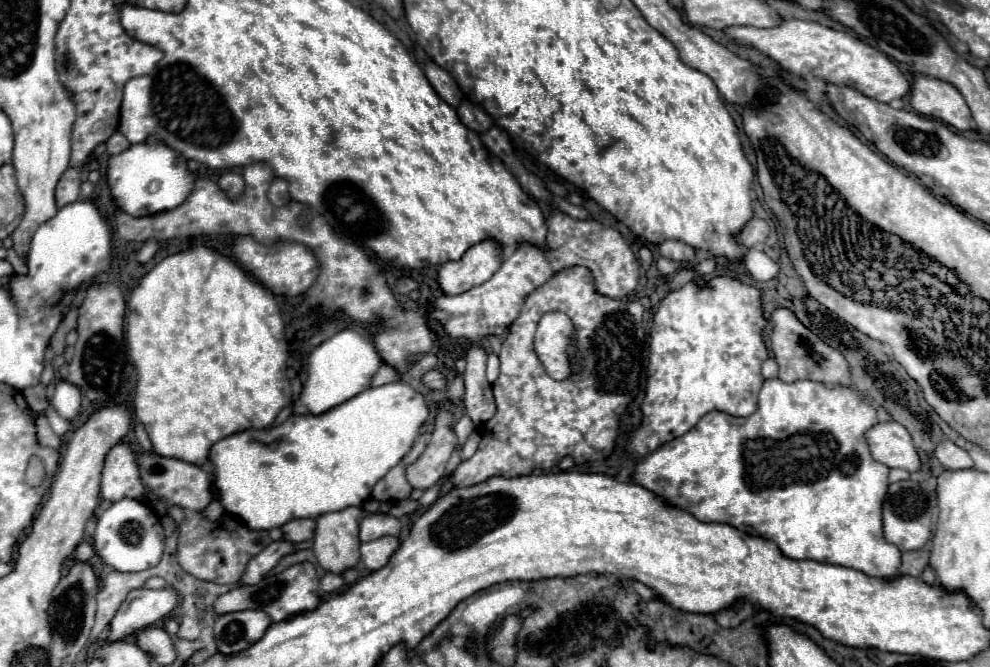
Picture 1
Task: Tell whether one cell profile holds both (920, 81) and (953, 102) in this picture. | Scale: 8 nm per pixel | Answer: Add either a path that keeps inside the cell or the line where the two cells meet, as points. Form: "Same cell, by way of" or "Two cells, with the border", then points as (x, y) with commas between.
Same cell, by way of (951, 102)

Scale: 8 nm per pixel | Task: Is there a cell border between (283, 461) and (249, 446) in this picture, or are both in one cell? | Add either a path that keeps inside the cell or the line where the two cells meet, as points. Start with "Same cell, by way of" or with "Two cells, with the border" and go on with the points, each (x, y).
Same cell, by way of (266, 453)

